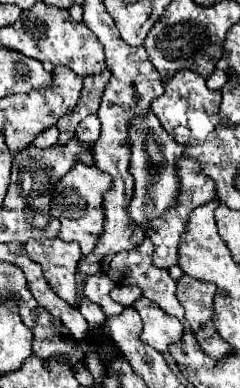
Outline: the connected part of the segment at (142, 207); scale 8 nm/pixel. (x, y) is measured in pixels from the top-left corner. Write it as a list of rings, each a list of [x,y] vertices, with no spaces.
[[[150,111],[146,117],[138,117],[132,121],[130,127],[130,139],[132,139],[132,163],[130,173],[136,179],[134,199],[130,201],[130,219],[138,223],[140,227],[148,229],[150,221],[162,215],[168,207],[174,207],[174,201],[178,197],[178,177],[176,177],[176,159],[182,155],[184,145],[176,143],[172,135],[164,131],[164,127],[158,123],[156,115]]]

